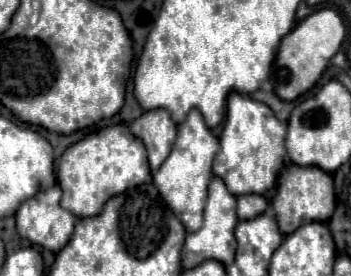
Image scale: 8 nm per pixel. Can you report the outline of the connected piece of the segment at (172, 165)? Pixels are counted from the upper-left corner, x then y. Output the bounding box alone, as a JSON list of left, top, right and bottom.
[154,111,220,231]

